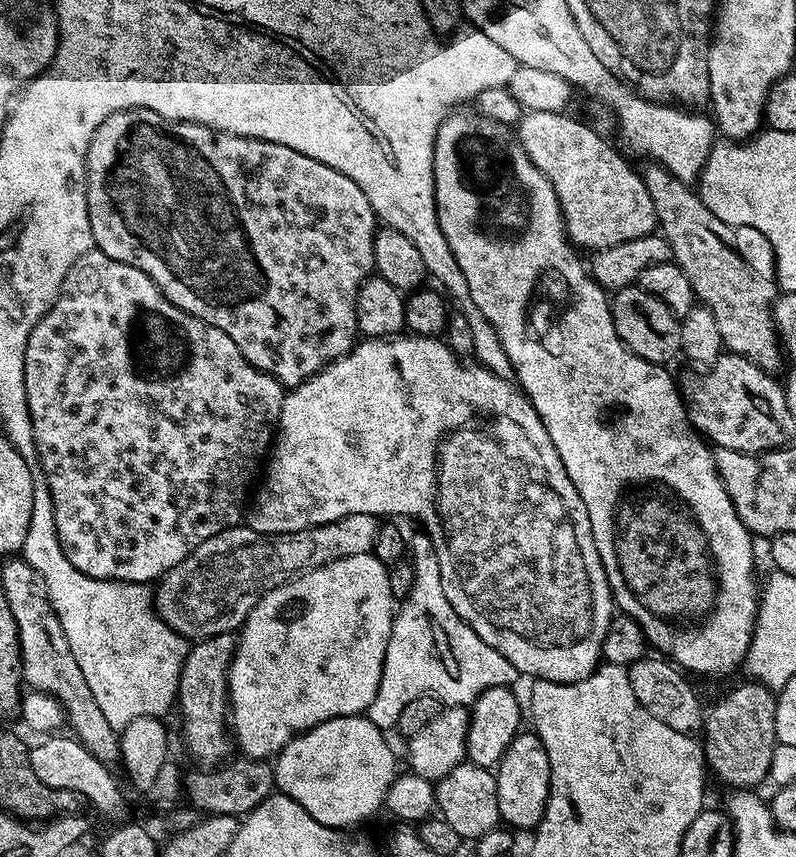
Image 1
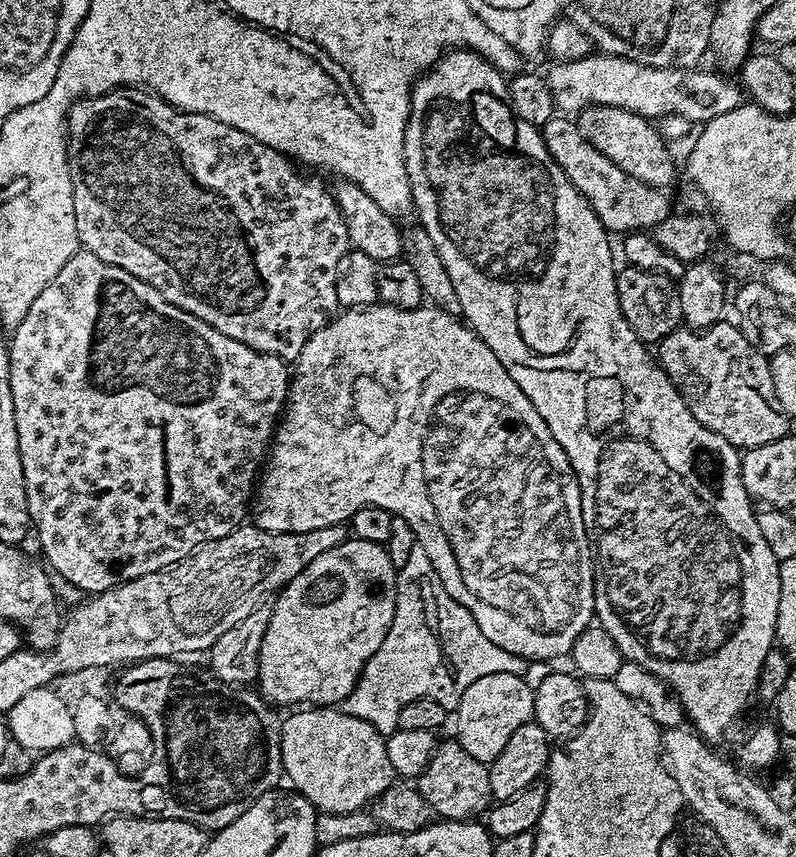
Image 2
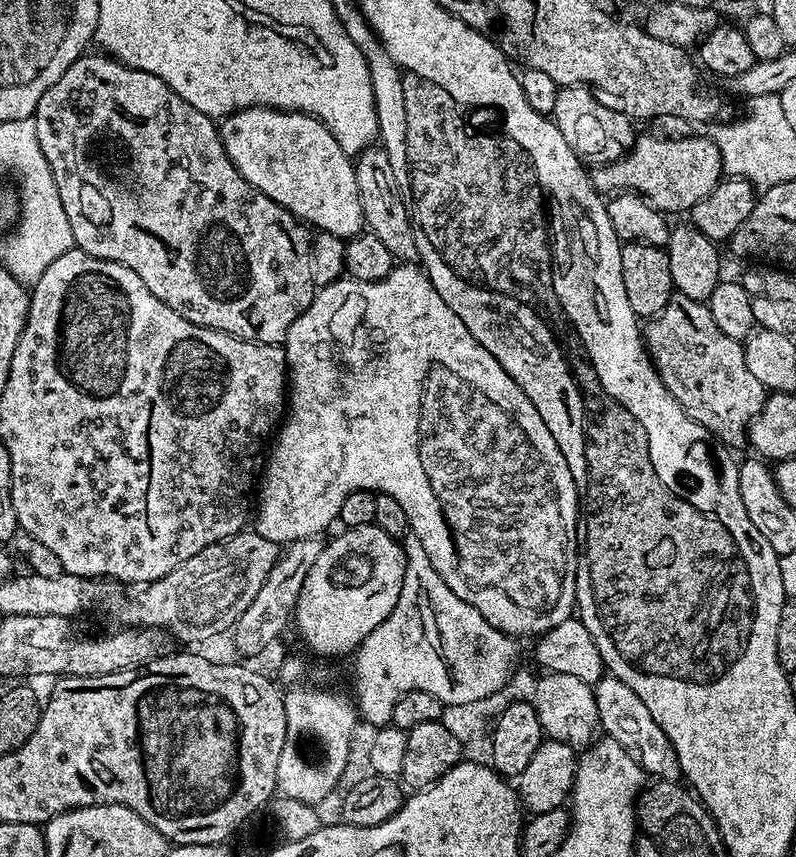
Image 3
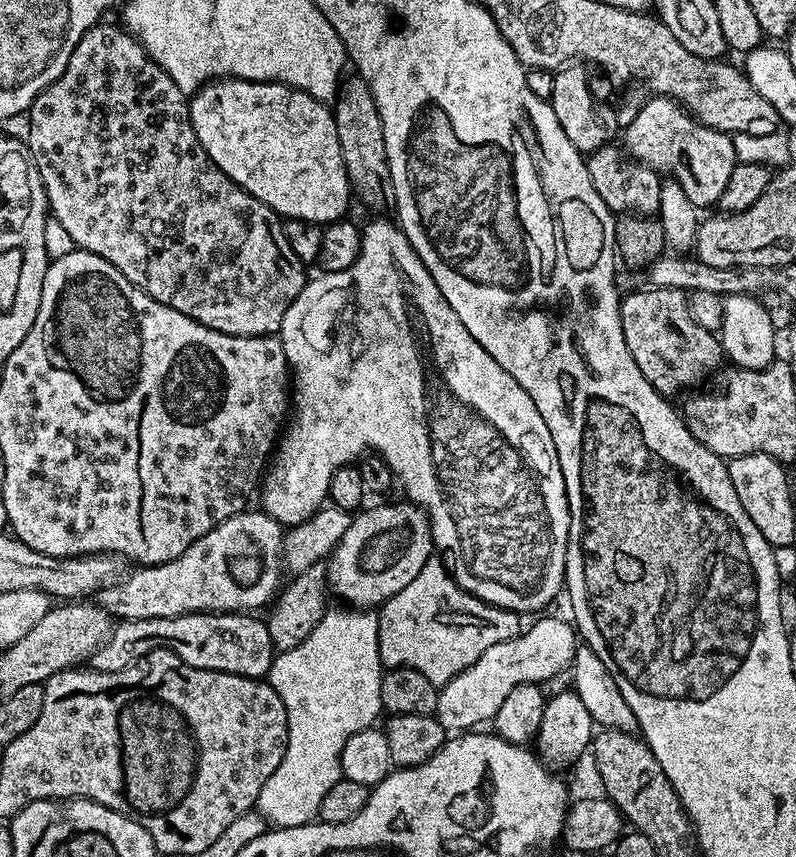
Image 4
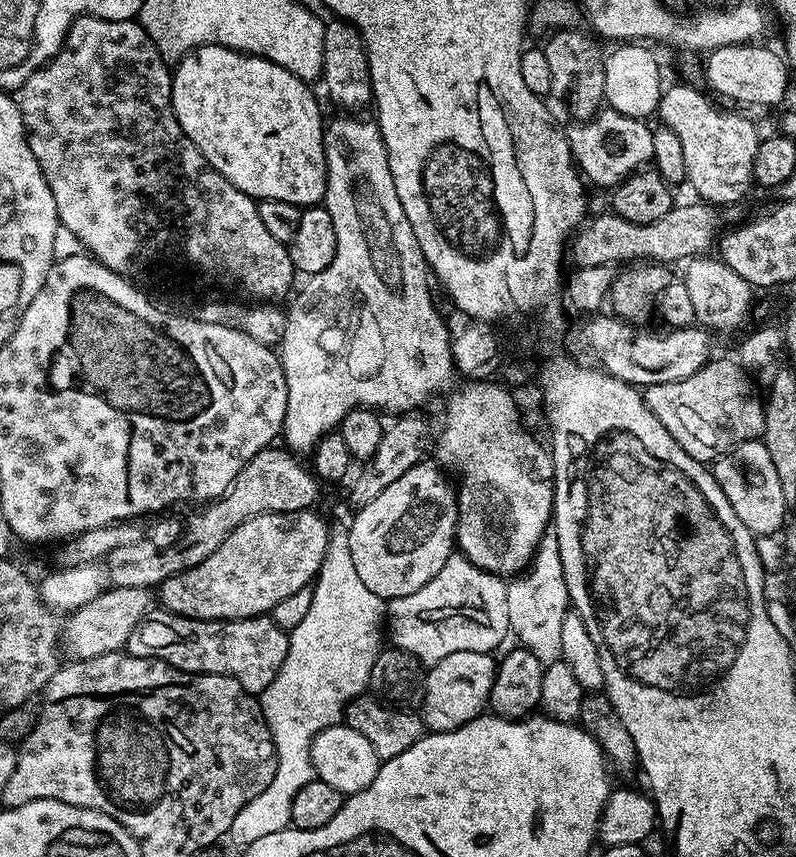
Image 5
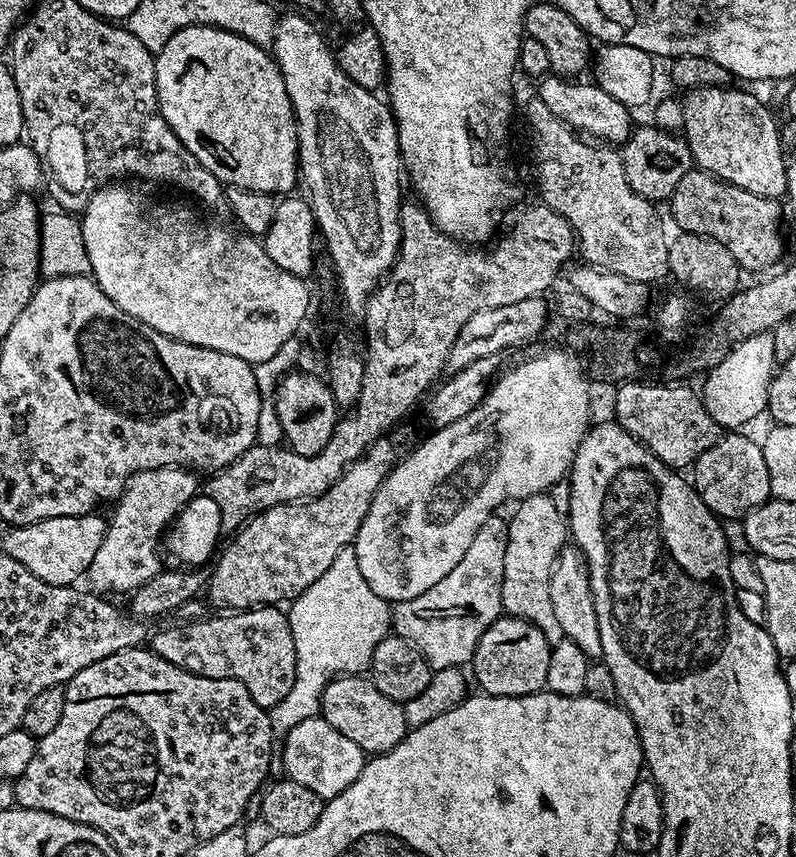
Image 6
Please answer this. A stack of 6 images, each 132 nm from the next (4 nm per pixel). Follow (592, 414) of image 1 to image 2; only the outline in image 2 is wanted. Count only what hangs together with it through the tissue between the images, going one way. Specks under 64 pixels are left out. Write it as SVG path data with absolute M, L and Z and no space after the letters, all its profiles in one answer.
M449 50L445 52L412 85L412 102L408 106L408 121L406 122L406 134L404 135L404 161L406 162L406 174L410 178L410 186L412 187L414 216L420 219L417 220L419 227L424 228L426 234L430 234L430 239L434 241L434 247L438 249L438 254L442 257L442 263L446 265L446 270L450 273L450 282L454 282L454 290L458 293L458 302L460 303L463 319L468 327L475 332L476 336L482 338L482 342L486 342L486 346L490 346L490 350L494 350L498 362L502 362L502 366L506 366L506 374L510 374L510 378L514 378L514 382L518 382L522 394L526 394L526 398L530 398L530 402L534 402L534 410L538 410L538 414L542 414L550 434L554 434L558 446L562 446L562 450L566 450L566 458L570 458L572 469L580 483L582 518L586 526L588 542L592 545L595 619L598 621L599 627L604 628L606 634L610 634L610 638L614 638L621 657L625 661L637 663L638 666L644 667L650 674L656 675L658 679L665 681L672 692L675 693L677 699L680 700L680 704L684 708L685 717L690 721L691 727L695 731L699 732L705 740L717 742L716 740L722 739L724 732L730 731L732 723L743 714L744 707L748 704L748 699L753 699L756 683L758 682L758 674L762 670L762 662L766 658L768 651L776 644L776 623L778 622L778 602L780 601L780 561L774 558L774 553L771 552L769 544L762 539L762 530L758 530L758 522L756 521L757 509L754 507L754 501L749 496L746 486L742 482L742 470L740 469L741 453L730 442L726 442L726 438L722 438L722 434L714 434L714 430L706 430L706 426L702 426L698 422L698 418L694 418L694 414L690 414L686 402L682 402L678 390L670 382L670 378L664 373L663 368L660 367L657 357L653 353L652 356L648 353L651 352L649 345L636 337L634 330L630 330L630 326L618 306L618 294L616 293L617 269L615 267L612 268L612 244L608 241L610 233L607 228L602 226L602 222L596 217L596 211L588 204L588 200L581 192L577 192L574 185L570 182L570 178L566 178L566 174L558 166L558 162L554 162L550 150L546 150L541 129L530 126L530 122L522 122L517 118L516 113L512 111L508 98L508 80L505 73L499 72L490 61L483 60L476 52L471 50Z

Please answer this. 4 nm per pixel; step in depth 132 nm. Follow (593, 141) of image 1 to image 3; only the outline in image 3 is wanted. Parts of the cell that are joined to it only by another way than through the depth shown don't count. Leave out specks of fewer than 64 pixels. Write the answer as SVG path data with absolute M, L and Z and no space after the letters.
M640 134L628 155L613 164L593 167L590 175L592 185L601 194L637 192L659 212L688 214L720 183L725 170L718 146L707 135L672 137Z

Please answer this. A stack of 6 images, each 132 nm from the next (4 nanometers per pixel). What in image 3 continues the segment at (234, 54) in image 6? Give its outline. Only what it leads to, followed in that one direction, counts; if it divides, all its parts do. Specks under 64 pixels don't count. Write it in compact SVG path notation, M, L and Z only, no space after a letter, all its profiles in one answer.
M242 108L231 116L223 117L218 131L230 162L234 162L246 182L271 200L277 200L297 220L341 238L354 237L365 227L353 157L338 146L338 138L334 138L334 134L330 134L330 130L318 118L307 116L304 112L278 108Z

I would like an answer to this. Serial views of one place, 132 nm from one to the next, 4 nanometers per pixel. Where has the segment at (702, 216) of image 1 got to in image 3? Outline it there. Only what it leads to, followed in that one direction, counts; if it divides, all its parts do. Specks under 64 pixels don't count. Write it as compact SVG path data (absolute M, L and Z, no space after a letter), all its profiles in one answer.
M584 86L561 87L557 101L554 102L552 119L562 131L570 150L574 150L576 157L588 166L613 164L616 160L620 160L631 152L638 135L637 125L632 117L611 103L608 105L603 102L608 103L595 91Z

